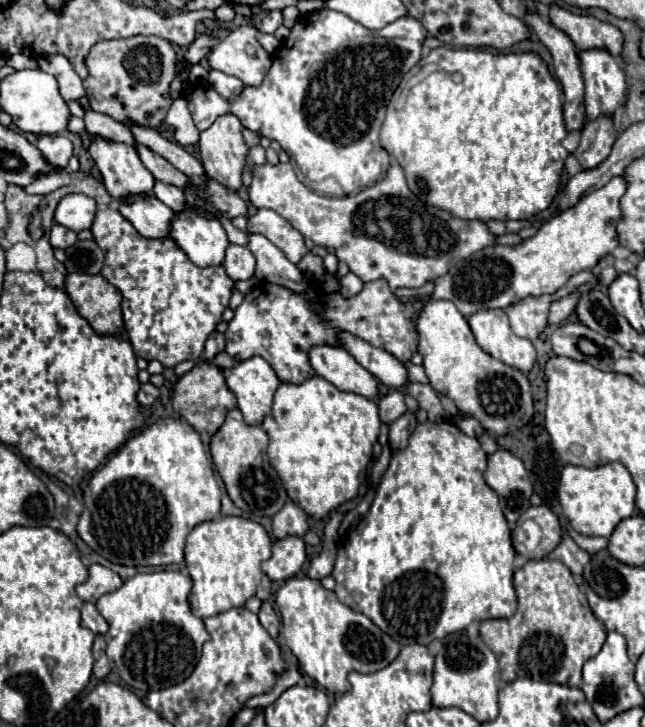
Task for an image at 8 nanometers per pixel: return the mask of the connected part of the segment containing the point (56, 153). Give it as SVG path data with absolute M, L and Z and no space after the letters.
M40 136L38 150L58 168L66 168L68 160L72 156L72 142L66 136Z

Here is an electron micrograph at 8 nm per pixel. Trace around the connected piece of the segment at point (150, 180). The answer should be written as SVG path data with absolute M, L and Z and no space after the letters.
M94 140L90 154L100 168L104 186L112 200L128 200L128 196L150 196L156 178L144 168L136 150L128 144Z

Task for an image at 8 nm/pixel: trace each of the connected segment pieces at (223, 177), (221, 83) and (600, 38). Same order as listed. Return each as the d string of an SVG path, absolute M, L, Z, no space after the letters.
M230 112L228 116L218 116L212 128L206 128L204 132L200 132L198 146L200 146L200 160L202 160L206 174L214 178L216 182L224 184L226 188L238 190L242 186L242 172L244 172L246 158L248 158L248 146L244 144L244 138L242 138L240 120L232 116Z
M210 70L210 80L208 82L226 100L234 100L244 90L244 84L236 76L228 76L228 74L218 72L218 70Z
M550 6L550 22L566 32L580 50L606 48L610 54L622 52L622 34L616 26L606 24L590 14L574 14L562 6Z

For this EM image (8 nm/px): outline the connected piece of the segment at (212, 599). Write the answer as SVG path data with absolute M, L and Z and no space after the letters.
M220 516L198 524L186 538L186 568L194 582L188 596L190 610L198 618L210 618L236 606L244 606L256 594L258 578L262 578L260 564L270 558L270 536L266 530L246 518Z

